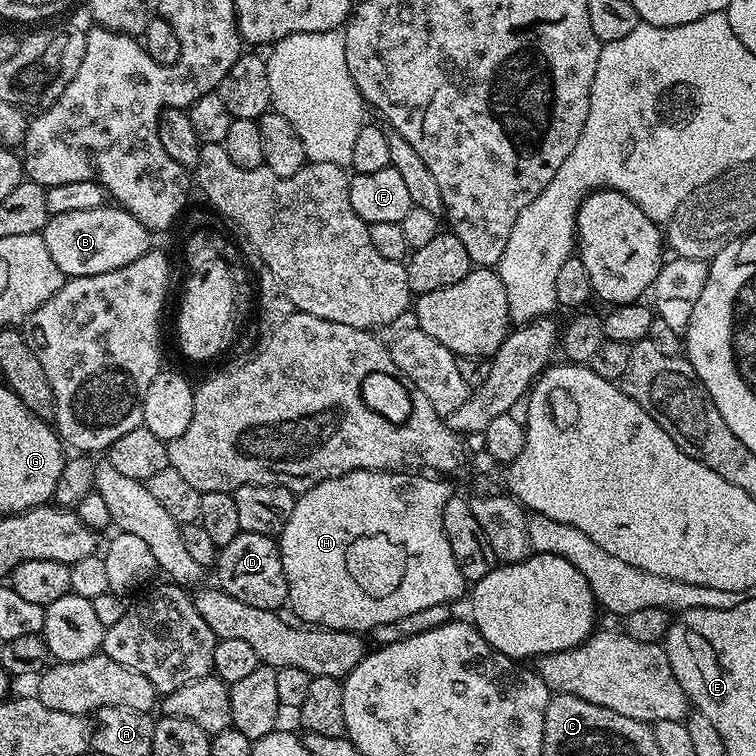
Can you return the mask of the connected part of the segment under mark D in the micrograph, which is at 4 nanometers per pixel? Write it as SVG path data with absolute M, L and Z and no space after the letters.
M240 531L234 538L234 542L230 542L225 548L219 549L214 572L218 574L219 582L217 581L217 583L221 590L240 600L240 602L272 611L277 611L287 603L288 583L285 580L285 571L282 570L280 545L271 536Z

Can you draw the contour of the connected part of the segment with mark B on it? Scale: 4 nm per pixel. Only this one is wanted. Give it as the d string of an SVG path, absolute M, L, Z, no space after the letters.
M119 206L70 210L70 214L52 216L42 235L46 250L50 250L50 258L58 262L58 270L62 270L68 278L118 270L118 266L126 266L150 250L150 230L142 226L134 214Z

